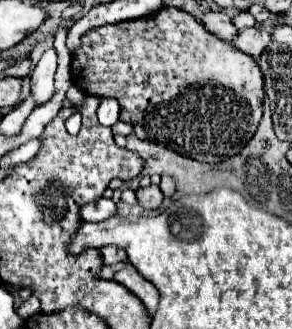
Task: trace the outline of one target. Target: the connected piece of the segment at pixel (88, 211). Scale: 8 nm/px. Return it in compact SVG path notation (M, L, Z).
M100 198L100 200L92 202L92 204L82 206L82 208L80 208L80 218L82 218L84 222L102 222L102 220L114 216L116 210L118 210L118 206L116 206L112 200Z

